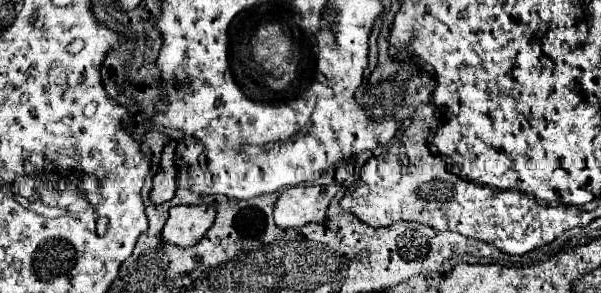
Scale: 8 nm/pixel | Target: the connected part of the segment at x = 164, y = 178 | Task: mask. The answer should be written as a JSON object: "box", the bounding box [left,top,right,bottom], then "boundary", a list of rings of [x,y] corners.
{"box":[150,140,178,204],"boundary":[[[176,140],[166,144],[166,148],[162,152],[160,172],[154,176],[154,188],[152,188],[150,196],[152,196],[152,202],[156,202],[156,204],[168,202],[176,194],[178,166],[176,166],[176,160],[174,160],[174,152],[176,152]]]}

